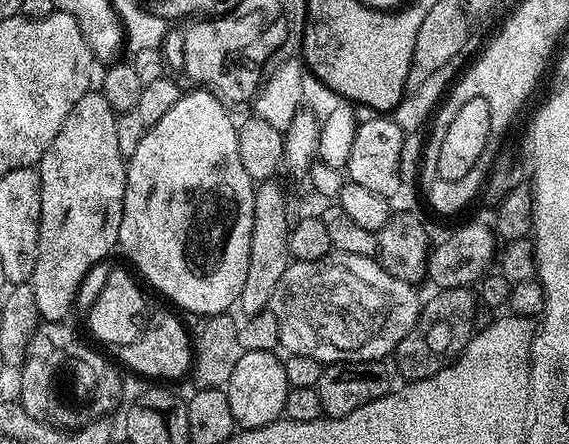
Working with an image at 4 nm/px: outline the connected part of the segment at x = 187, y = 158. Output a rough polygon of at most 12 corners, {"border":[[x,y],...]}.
{"border":[[194,89],[128,157],[118,247],[194,315],[242,298],[255,180]]}

